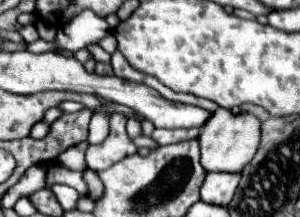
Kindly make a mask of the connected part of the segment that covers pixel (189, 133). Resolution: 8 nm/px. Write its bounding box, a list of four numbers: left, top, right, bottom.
[151,128,199,146]

